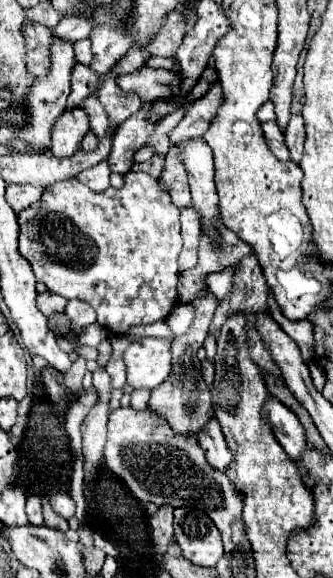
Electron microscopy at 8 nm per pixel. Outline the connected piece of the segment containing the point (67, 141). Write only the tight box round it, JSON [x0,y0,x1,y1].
[51,108,89,158]

